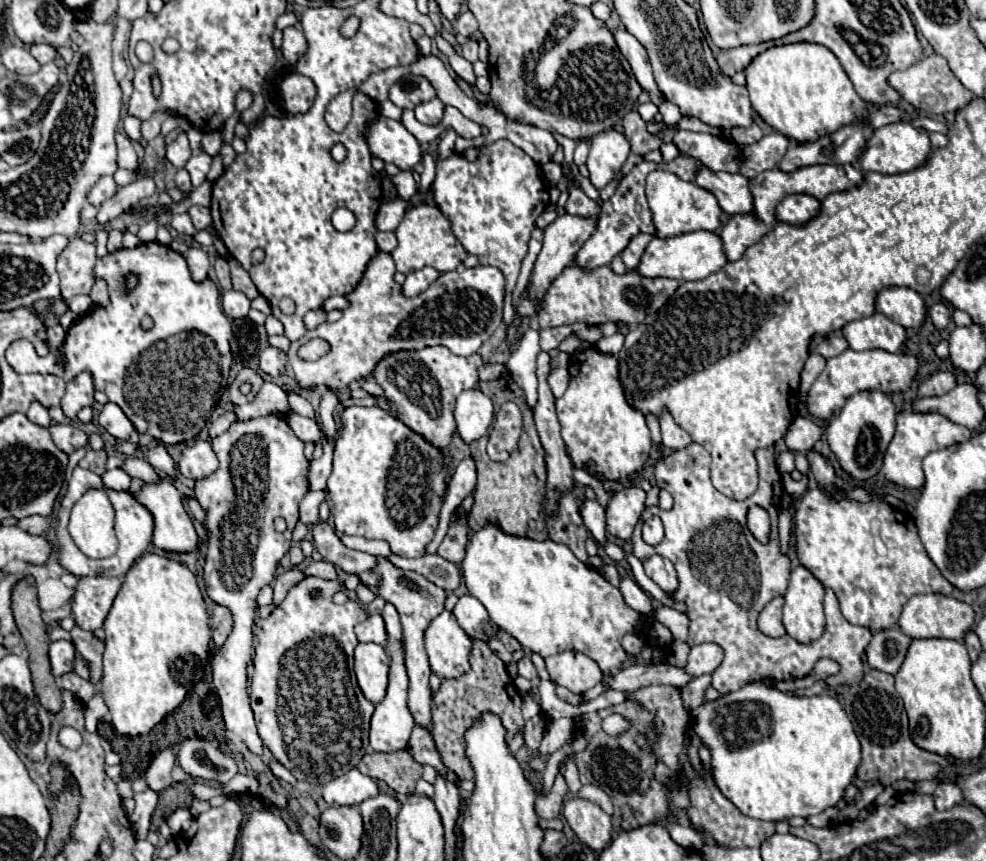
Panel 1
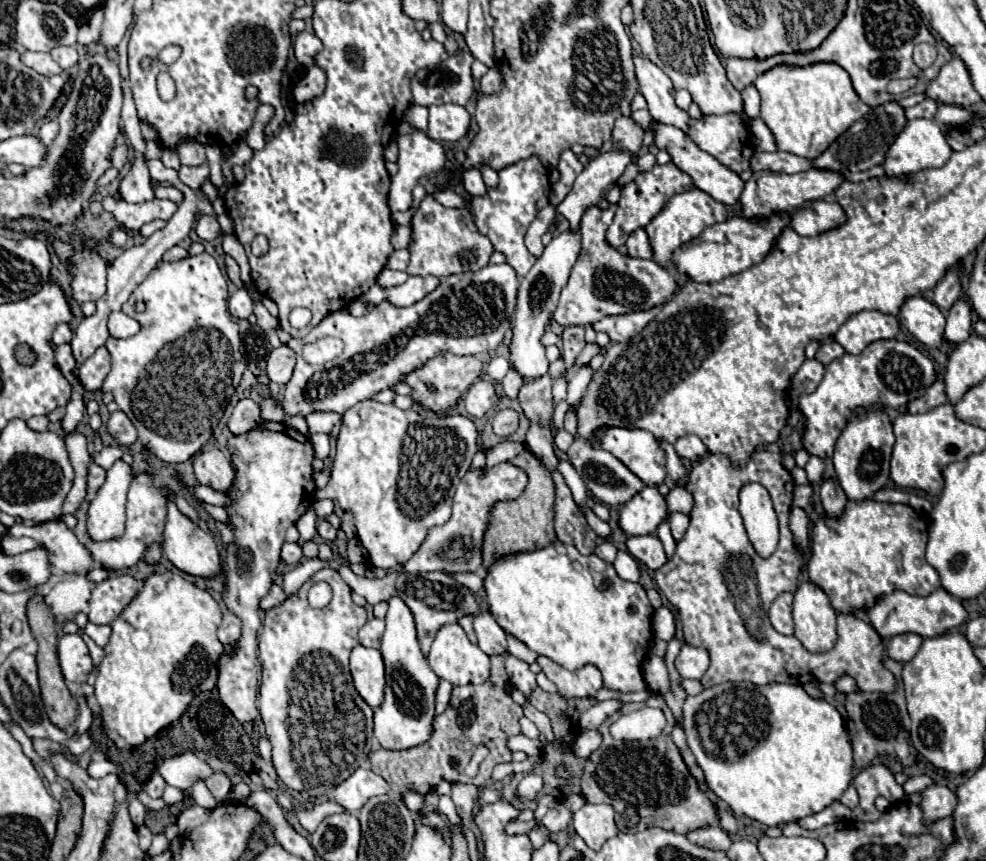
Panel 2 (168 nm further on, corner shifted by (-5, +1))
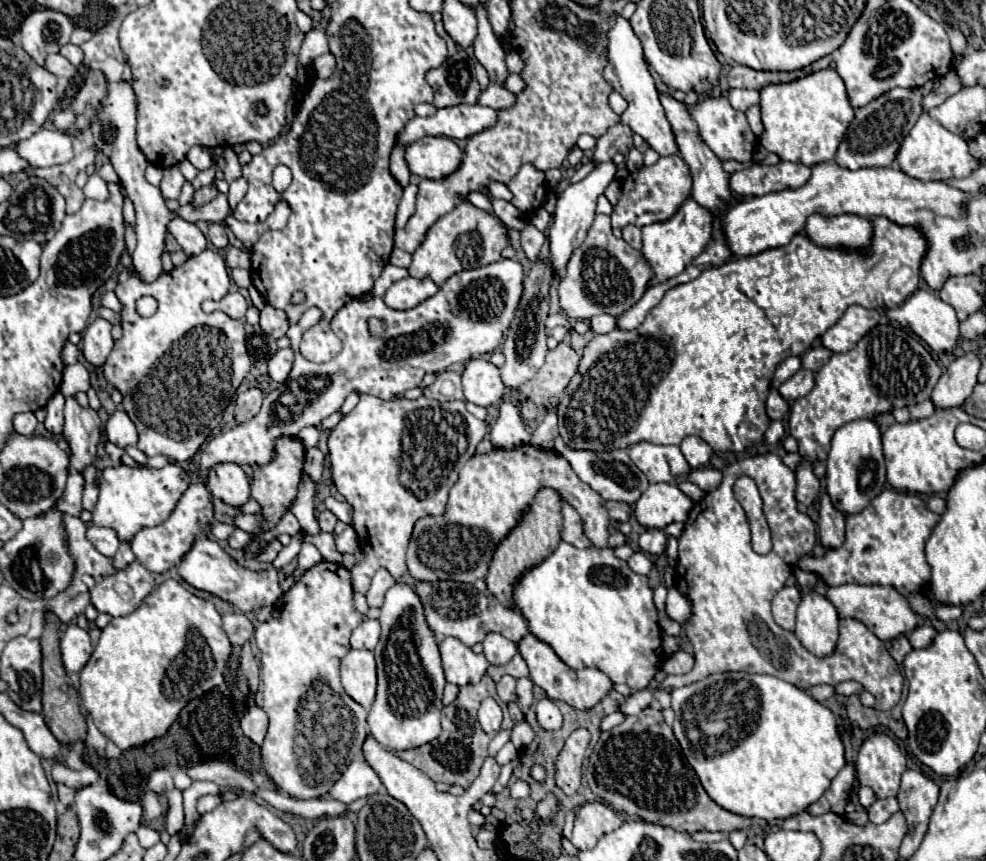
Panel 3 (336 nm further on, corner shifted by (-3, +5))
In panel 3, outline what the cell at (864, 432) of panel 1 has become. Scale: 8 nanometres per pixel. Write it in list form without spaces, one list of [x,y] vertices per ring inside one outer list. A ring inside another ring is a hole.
[[[858,419],[842,425],[832,437],[832,449],[826,461],[826,493],[834,507],[844,513],[860,513],[886,483],[886,463],[882,455],[882,435],[874,421]]]

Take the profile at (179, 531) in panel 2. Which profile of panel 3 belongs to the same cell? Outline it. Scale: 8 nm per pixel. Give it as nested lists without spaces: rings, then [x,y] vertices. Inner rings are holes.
[[[300,533],[292,537],[290,545],[284,547],[278,557],[272,561],[272,567],[266,571],[250,571],[242,565],[238,565],[218,543],[210,541],[206,535],[200,535],[194,543],[194,547],[184,555],[184,559],[178,565],[178,575],[192,587],[212,593],[228,603],[232,603],[234,607],[238,607],[242,613],[250,613],[250,611],[258,611],[260,607],[266,605],[274,605],[280,597],[282,597],[282,589],[278,583],[278,567],[288,565],[300,551]]]

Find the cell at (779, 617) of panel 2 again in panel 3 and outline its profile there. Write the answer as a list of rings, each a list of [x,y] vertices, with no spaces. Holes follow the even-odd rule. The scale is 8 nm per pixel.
[[[788,585],[782,587],[772,601],[772,613],[774,613],[774,621],[788,631],[794,631],[796,625],[796,609],[800,603],[800,589],[796,585]]]

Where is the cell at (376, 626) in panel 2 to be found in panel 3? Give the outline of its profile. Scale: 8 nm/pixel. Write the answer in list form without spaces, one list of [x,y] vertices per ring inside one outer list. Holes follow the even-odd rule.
[[[364,619],[350,637],[352,649],[368,649],[374,651],[380,637],[380,623],[376,619]]]

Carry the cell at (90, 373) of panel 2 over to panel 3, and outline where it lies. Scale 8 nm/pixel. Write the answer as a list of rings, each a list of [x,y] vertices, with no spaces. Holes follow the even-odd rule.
[[[96,317],[82,335],[82,355],[94,367],[100,367],[112,351],[114,341],[112,341],[110,331],[112,331],[112,325],[106,319]]]

